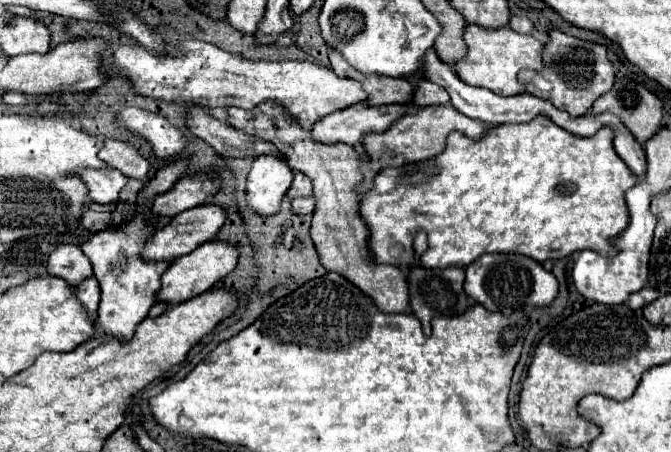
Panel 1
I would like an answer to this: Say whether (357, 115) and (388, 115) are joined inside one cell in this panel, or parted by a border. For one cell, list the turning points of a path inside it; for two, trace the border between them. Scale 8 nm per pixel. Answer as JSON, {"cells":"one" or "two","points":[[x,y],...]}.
{"cells":"one","points":[[385,119]]}

